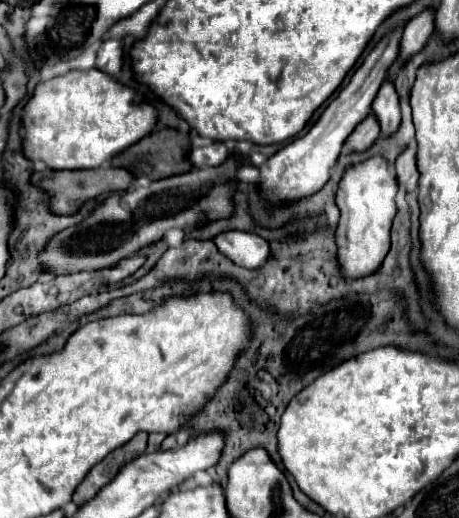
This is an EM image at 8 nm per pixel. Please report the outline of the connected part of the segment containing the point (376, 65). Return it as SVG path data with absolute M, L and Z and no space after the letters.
M395 27L391 33L387 33L371 49L371 53L365 57L361 67L353 73L349 85L337 95L337 99L333 99L329 103L329 107L323 111L321 119L313 125L313 129L309 129L309 133L305 137L283 147L277 155L273 155L265 165L259 167L259 171L261 171L259 183L261 183L263 193L269 197L269 201L307 197L307 195L319 191L329 181L331 169L341 153L345 139L349 137L353 127L371 113L371 103L373 103L381 83L385 81L389 67L397 59L397 51L401 47L401 35L403 35L403 27Z

